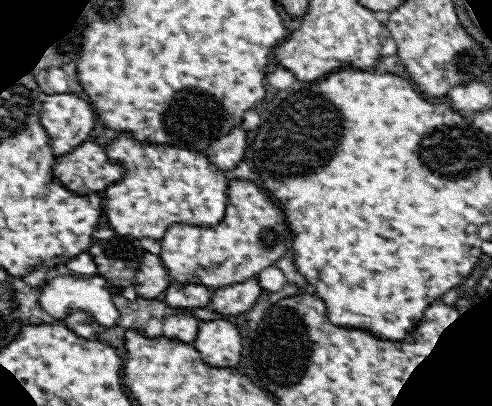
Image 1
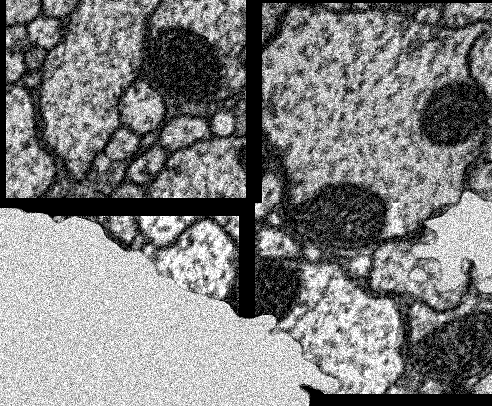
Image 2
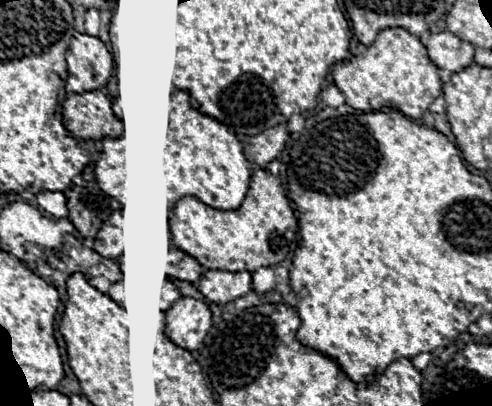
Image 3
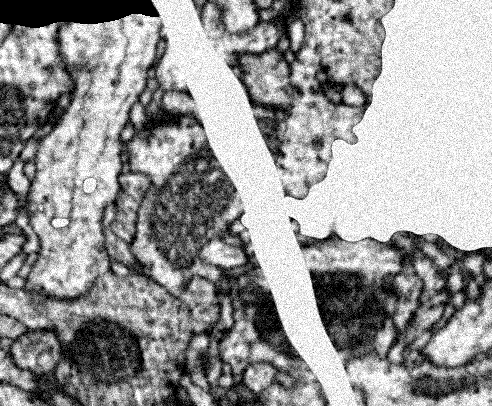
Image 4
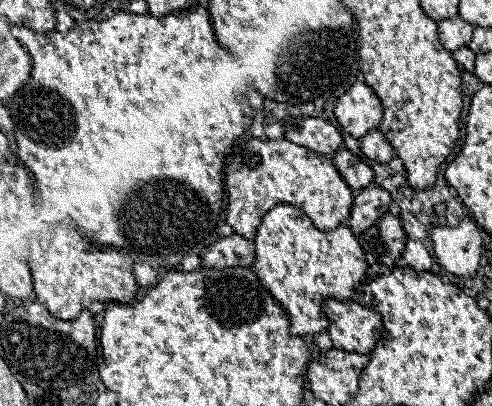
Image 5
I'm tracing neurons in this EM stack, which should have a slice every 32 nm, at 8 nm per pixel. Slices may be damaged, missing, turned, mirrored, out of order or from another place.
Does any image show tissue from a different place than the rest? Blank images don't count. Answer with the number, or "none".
4

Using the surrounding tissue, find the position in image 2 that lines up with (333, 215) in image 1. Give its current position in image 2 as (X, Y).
(320, 141)

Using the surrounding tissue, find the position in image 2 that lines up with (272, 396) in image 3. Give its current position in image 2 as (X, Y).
(200, 10)

